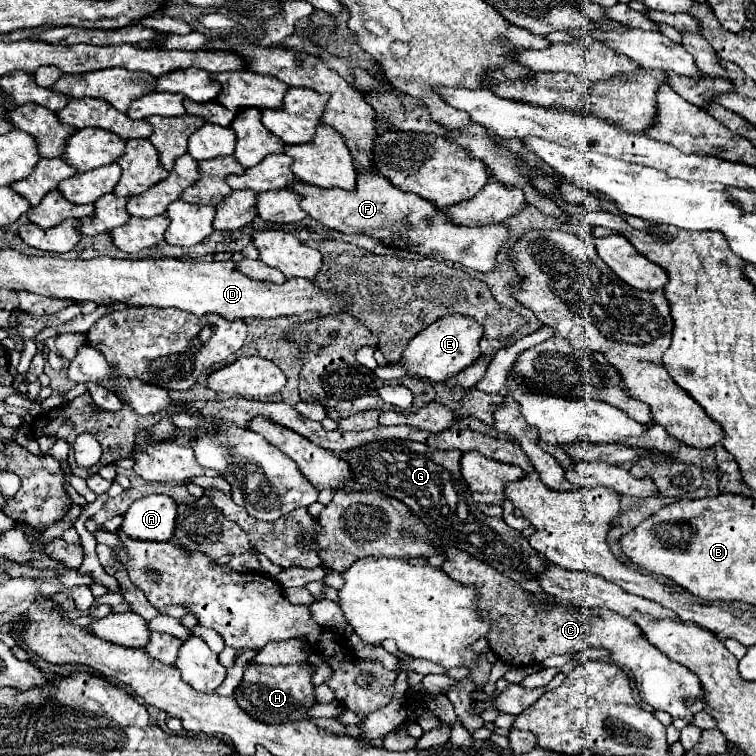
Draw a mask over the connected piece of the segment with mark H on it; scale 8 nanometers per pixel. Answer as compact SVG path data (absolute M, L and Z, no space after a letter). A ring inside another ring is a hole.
M307 662L291 666L247 666L243 682L233 696L237 696L237 702L241 708L245 708L245 712L249 712L249 716L267 724L283 724L289 720L309 718L307 710L315 706L315 688L311 684L311 676L313 668L307 666Z

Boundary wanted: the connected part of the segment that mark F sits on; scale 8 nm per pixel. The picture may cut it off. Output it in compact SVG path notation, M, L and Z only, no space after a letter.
M359 170L357 186L353 192L343 188L319 188L301 180L295 180L291 190L303 196L301 208L327 228L343 234L367 234L395 246L405 246L429 258L459 262L479 272L491 272L495 268L497 250L509 238L509 230L503 224L481 228L465 228L457 224L453 226L449 224L449 218L441 214L441 210L437 210L431 202L413 192L403 192L395 188L377 172Z

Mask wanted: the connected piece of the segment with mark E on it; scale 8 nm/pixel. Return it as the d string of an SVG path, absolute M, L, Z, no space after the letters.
M443 316L441 320L433 322L429 328L419 332L409 342L399 362L377 366L375 374L381 380L413 376L413 378L427 378L431 382L445 382L447 378L463 372L467 366L471 366L481 356L479 340L481 340L479 324L473 324L473 320L469 320L467 316Z

